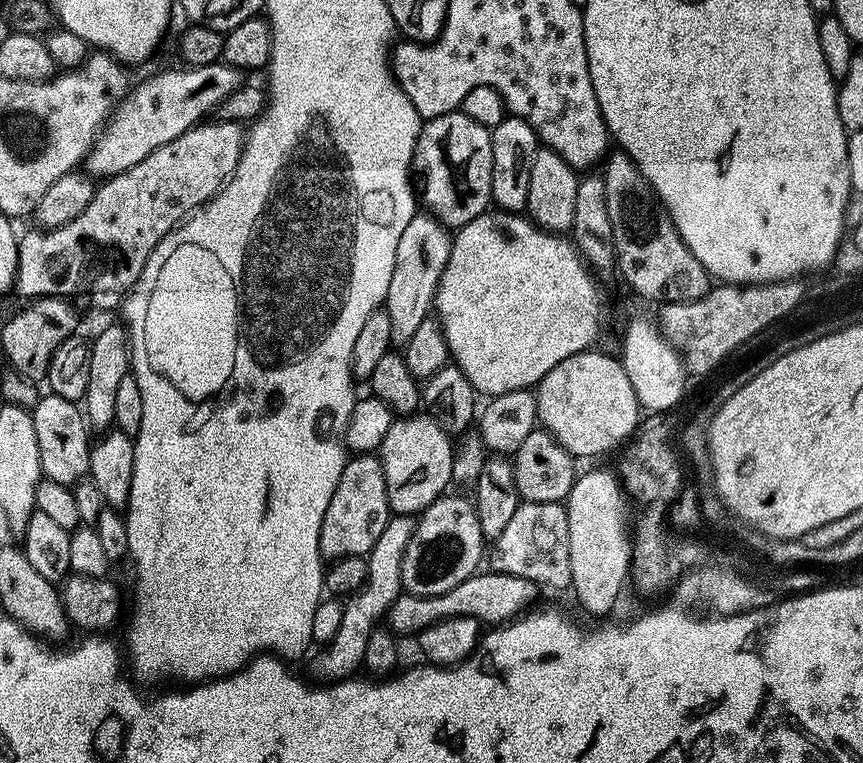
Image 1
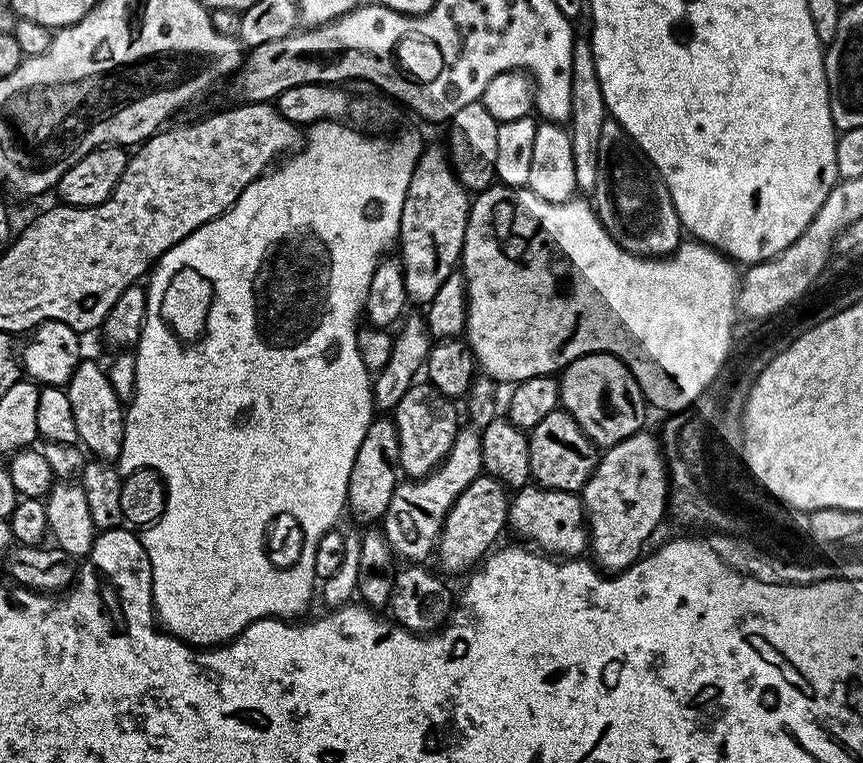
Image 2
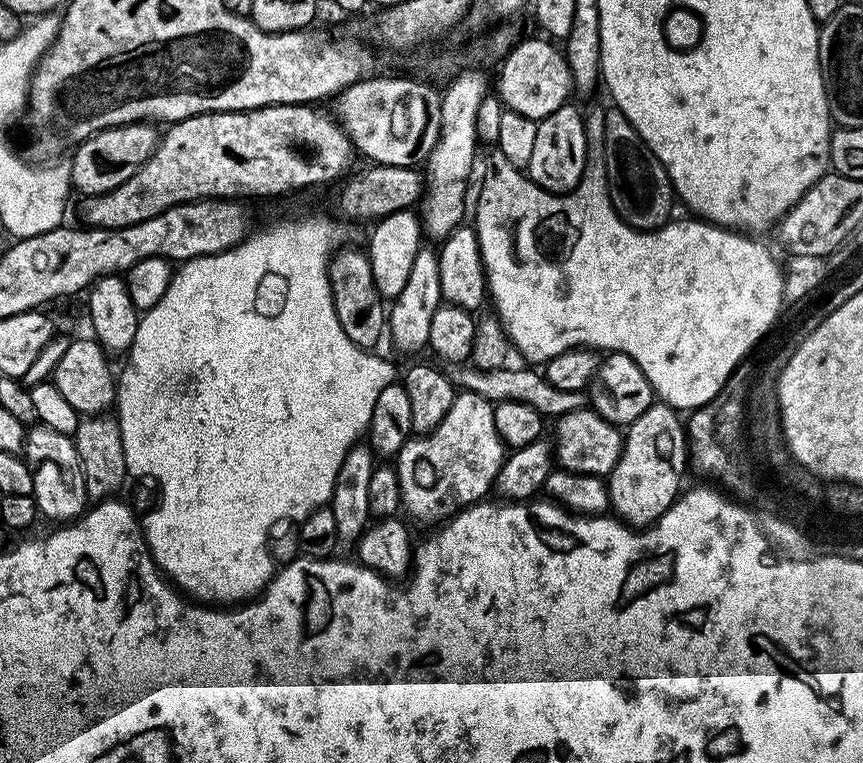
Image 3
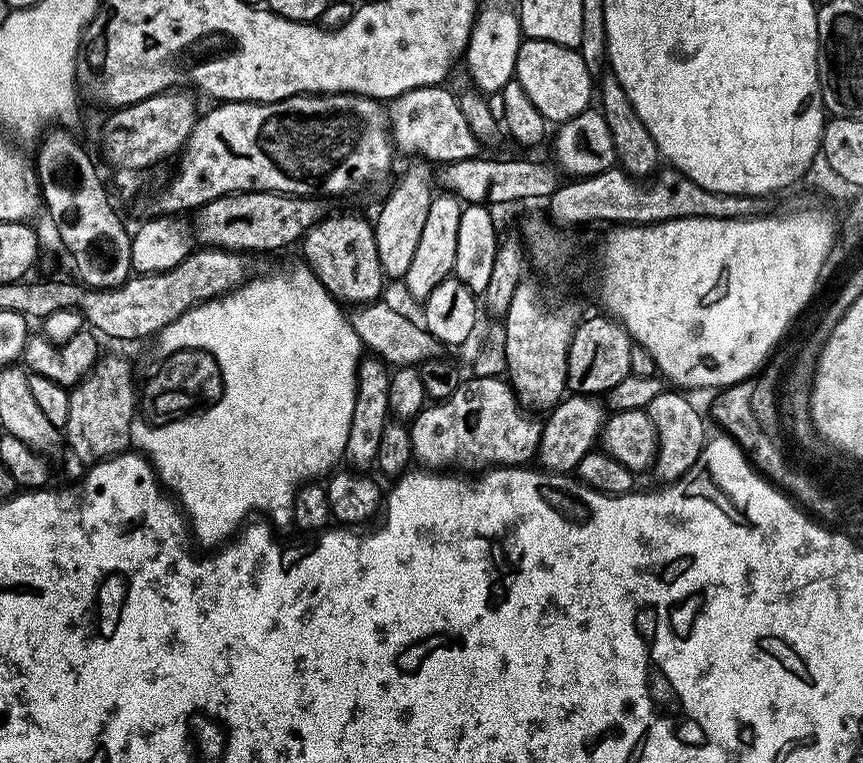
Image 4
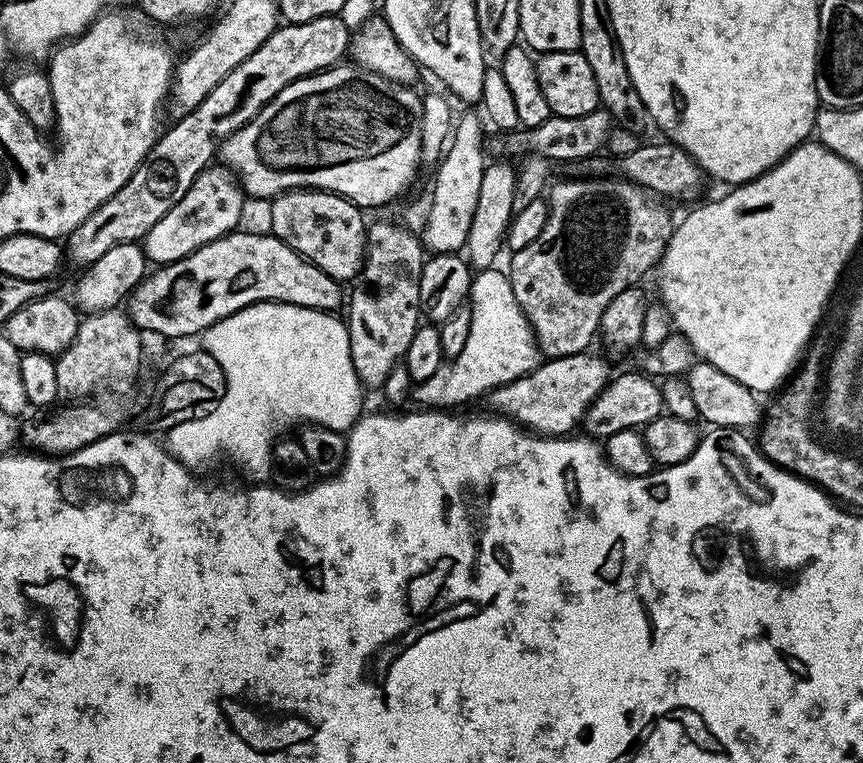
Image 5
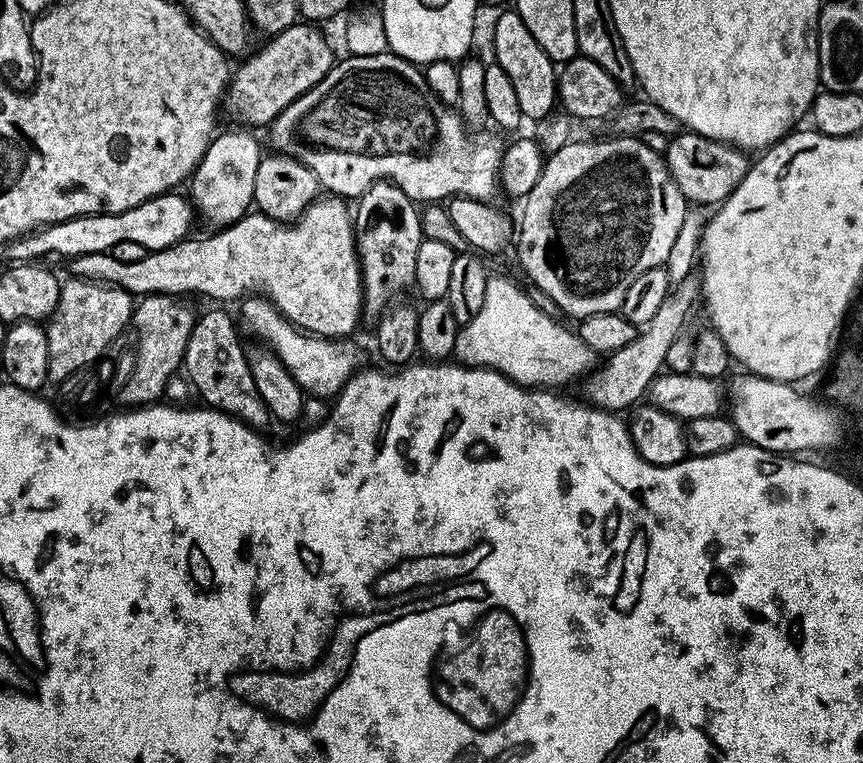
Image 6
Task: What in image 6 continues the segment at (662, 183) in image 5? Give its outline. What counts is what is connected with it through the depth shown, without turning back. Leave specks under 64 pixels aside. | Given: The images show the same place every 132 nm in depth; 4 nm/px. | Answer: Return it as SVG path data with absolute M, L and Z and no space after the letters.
M681 130L669 139L668 150L663 153L663 158L672 175L672 181L678 186L678 190L682 190L685 200L692 206L723 204L726 197L734 194L738 182L746 178L750 167L749 153L687 130Z

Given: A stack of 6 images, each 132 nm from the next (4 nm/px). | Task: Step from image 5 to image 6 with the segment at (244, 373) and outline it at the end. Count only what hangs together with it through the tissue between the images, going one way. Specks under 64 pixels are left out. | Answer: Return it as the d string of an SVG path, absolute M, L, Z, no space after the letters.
M248 298L243 301L244 304L244 324L256 336L261 336L263 343L274 348L275 354L281 362L286 366L286 370L290 370L290 374L300 384L301 388L312 392L316 396L335 397L343 388L344 383L357 371L356 365L356 348L344 338L325 338L322 336L313 336L306 332L301 332L295 324L291 324L284 317L272 301L267 298Z

